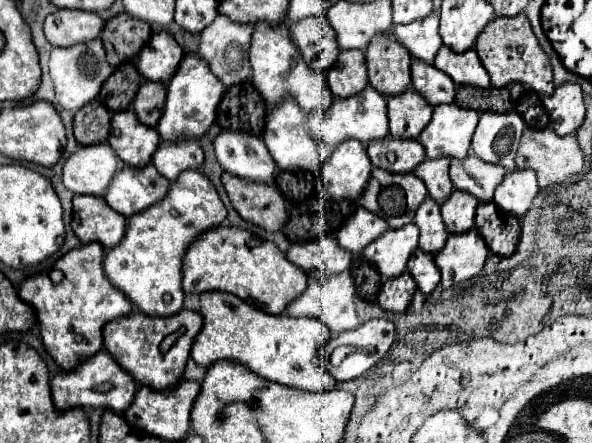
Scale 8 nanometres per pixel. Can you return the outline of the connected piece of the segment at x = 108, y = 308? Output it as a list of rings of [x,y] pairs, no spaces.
[[[100,243],[80,245],[56,261],[56,267],[64,273],[60,283],[52,283],[48,275],[36,273],[26,277],[18,289],[20,297],[34,305],[44,347],[64,371],[78,367],[102,349],[102,327],[108,321],[132,313],[130,299],[106,279],[102,259],[104,247]]]

